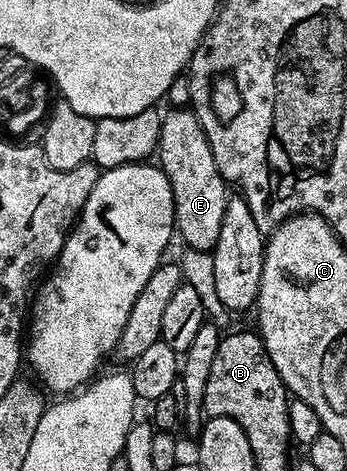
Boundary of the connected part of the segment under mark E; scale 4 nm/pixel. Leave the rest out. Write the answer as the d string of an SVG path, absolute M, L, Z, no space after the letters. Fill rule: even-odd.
M188 107L173 108L162 115L155 156L159 167L171 182L176 235L179 240L181 236L186 249L212 253L215 242L219 242L219 230L223 227L223 210L227 210L231 192L219 174L219 166L215 166L215 158L211 154L207 134L203 134L199 118Z

